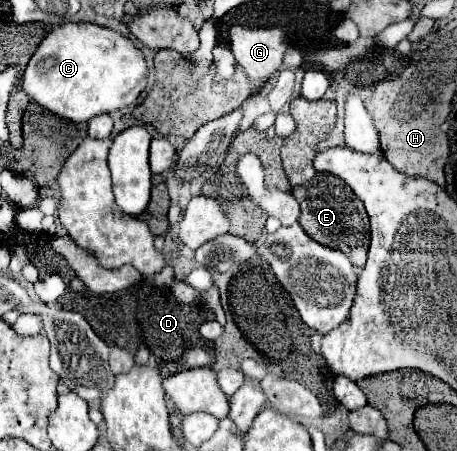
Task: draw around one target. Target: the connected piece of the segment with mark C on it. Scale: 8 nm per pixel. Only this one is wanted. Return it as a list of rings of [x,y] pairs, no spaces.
[[[65,23],[53,29],[39,43],[37,51],[25,67],[21,87],[29,95],[29,99],[37,101],[51,113],[75,123],[83,123],[91,121],[95,115],[111,113],[135,103],[141,91],[147,87],[147,63],[135,43],[119,31],[95,23]]]

